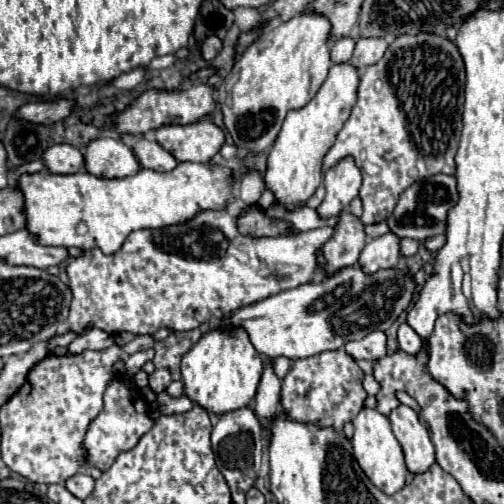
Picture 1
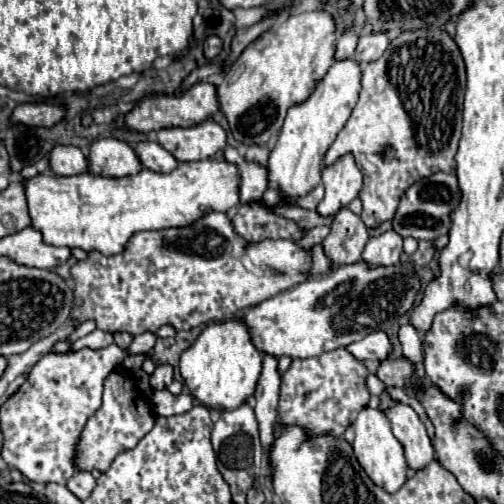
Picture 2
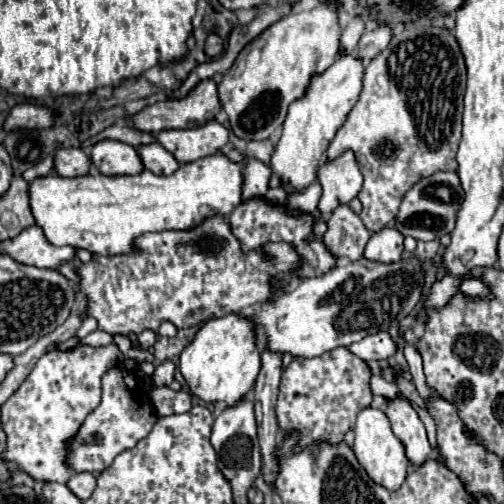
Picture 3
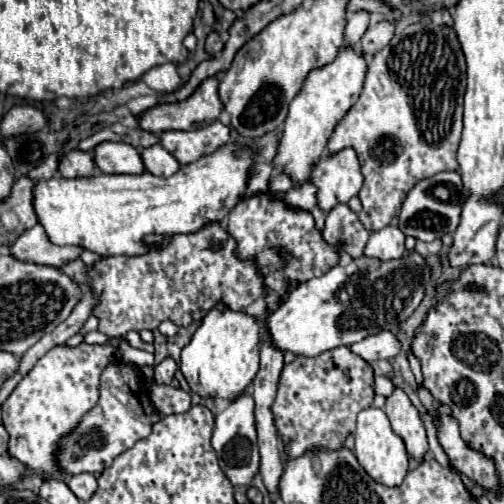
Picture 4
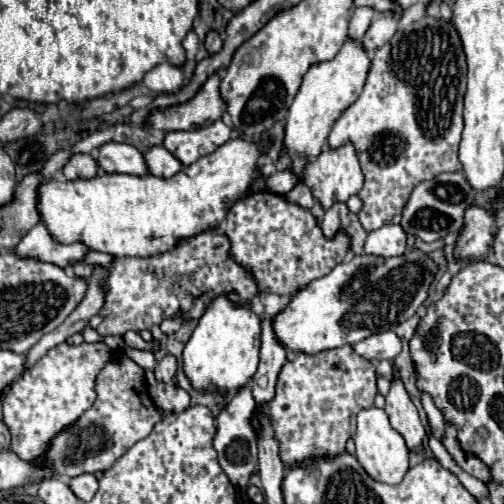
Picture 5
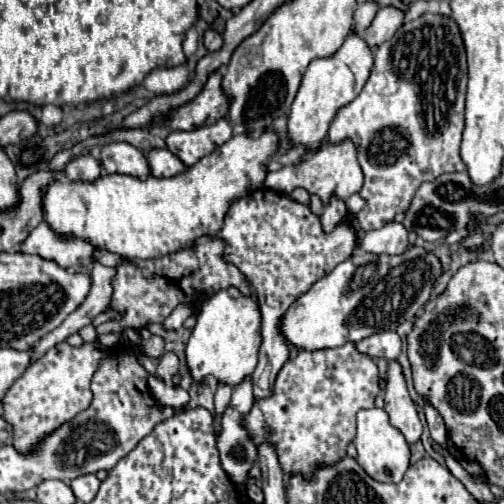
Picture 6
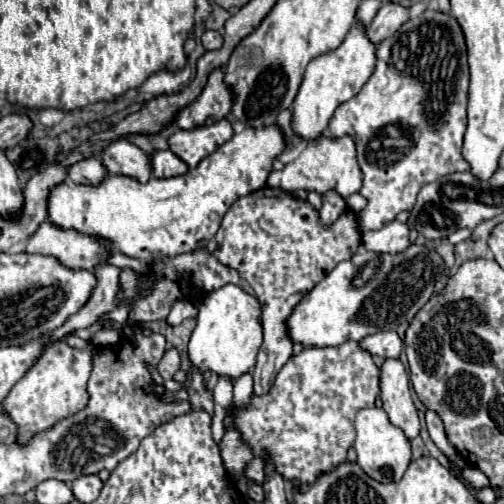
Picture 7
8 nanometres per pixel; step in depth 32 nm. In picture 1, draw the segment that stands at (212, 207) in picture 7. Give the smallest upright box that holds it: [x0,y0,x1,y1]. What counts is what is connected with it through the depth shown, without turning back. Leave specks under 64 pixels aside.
[18,162,236,254]

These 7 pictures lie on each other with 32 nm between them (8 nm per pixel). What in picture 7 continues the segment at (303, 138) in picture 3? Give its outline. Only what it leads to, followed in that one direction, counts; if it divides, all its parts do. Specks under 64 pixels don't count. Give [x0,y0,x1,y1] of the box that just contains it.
[292,20,376,140]

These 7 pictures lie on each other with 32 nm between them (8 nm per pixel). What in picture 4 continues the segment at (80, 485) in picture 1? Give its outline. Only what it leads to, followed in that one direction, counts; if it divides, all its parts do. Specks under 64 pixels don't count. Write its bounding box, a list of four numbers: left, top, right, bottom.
[66,474,98,502]

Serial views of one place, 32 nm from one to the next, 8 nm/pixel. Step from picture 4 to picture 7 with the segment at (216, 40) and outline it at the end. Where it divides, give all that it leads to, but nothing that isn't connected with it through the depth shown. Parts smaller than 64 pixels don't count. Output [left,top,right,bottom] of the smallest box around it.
[200,30,222,50]

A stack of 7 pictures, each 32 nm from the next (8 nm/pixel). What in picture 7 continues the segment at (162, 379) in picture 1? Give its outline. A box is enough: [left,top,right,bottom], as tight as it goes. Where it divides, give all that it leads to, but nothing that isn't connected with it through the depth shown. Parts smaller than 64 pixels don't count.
[158,348,180,380]

